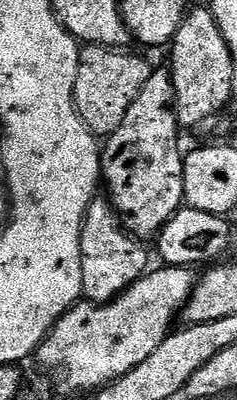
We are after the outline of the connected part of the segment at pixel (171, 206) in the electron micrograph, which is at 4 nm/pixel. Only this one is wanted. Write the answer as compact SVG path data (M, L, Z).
M151 70L150 79L144 81L144 89L140 89L140 97L136 97L136 101L132 101L132 109L128 109L128 113L124 117L120 129L116 129L116 133L112 133L105 140L104 146L102 147L102 183L104 184L105 194L108 196L112 206L114 206L114 214L118 216L119 223L139 241L147 241L146 239L153 240L158 232L162 230L163 225L183 206L184 177L182 176L182 161L184 151L183 148L178 148L178 134L180 134L180 128L178 125L178 116L174 109L174 82L170 80L169 70Z

